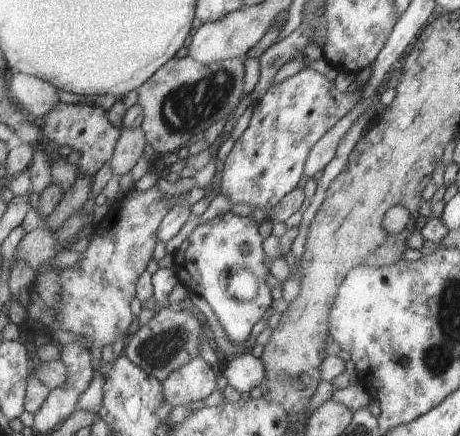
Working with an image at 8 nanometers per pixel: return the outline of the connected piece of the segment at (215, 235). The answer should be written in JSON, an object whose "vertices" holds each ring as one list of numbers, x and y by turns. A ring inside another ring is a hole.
{"vertices":[[231,211,222,215,218,215,205,221,203,224,198,224,185,238,180,246,175,249,172,254,172,271,176,274,179,282,189,290,191,293,199,295,214,312,213,315,219,321,219,324,224,328,226,335,233,344,243,342,250,334,253,325,265,314,265,310,271,305,271,295,269,295,269,287,266,283,266,276,269,273,269,265,271,259,263,253,261,247,261,236,257,231,258,224,253,220,251,215,239,216],[241,246,247,246,247,252,241,251],[231,268,241,268,241,270,248,270,255,278,255,296,251,300,237,300,233,296,229,296,227,292,227,274]]}

